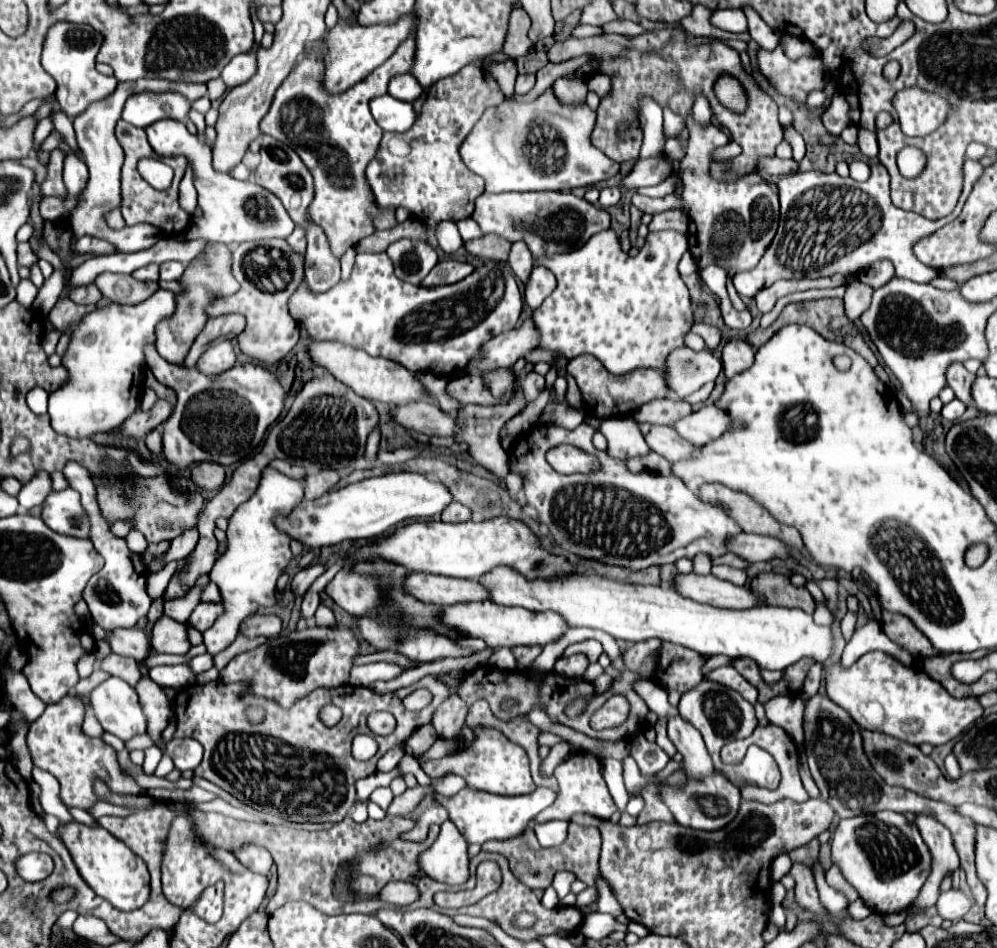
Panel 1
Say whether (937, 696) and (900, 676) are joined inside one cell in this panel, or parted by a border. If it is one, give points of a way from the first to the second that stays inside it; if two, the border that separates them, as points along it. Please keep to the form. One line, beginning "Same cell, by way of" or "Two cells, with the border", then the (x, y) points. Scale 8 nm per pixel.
Same cell, by way of (919, 697)

